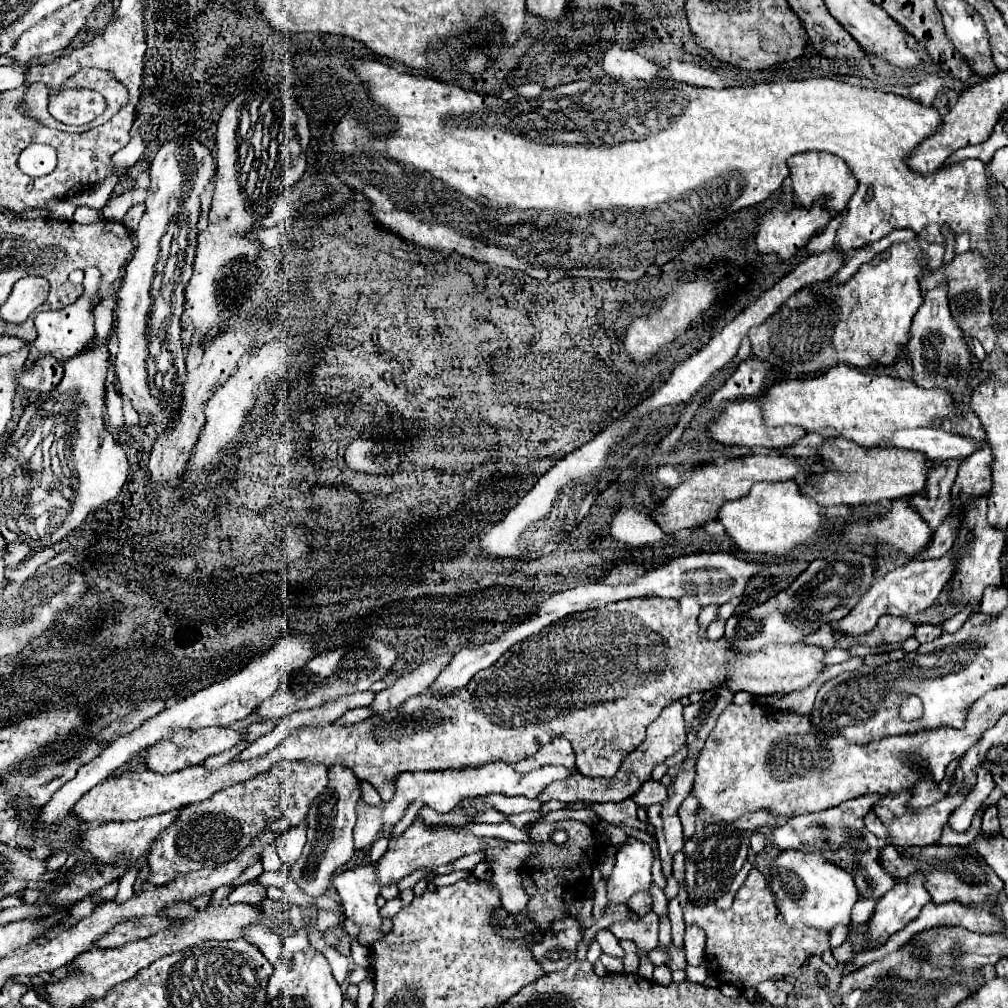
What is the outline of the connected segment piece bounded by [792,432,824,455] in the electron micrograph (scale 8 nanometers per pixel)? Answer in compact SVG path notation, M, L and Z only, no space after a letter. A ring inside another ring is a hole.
M808 432L800 441L796 442L792 447L796 447L796 445L804 445L804 447L812 447L812 449L816 449L817 455L817 448L821 446L824 442L824 438L817 434Z

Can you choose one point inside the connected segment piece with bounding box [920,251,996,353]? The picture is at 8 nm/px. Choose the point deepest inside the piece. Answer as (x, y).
(969, 289)

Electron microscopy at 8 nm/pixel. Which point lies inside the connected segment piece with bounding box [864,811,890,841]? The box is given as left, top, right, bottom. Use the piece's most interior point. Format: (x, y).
(872, 823)

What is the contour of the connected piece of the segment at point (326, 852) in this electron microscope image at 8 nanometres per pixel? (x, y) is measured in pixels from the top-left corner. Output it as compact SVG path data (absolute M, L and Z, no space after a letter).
M328 767L330 785L324 795L312 803L308 813L308 841L302 851L302 857L292 865L290 879L306 891L310 897L320 897L330 885L332 873L350 861L355 852L353 829L356 819L352 819L352 807L356 807L360 799L360 785L356 775L344 771L344 767Z

